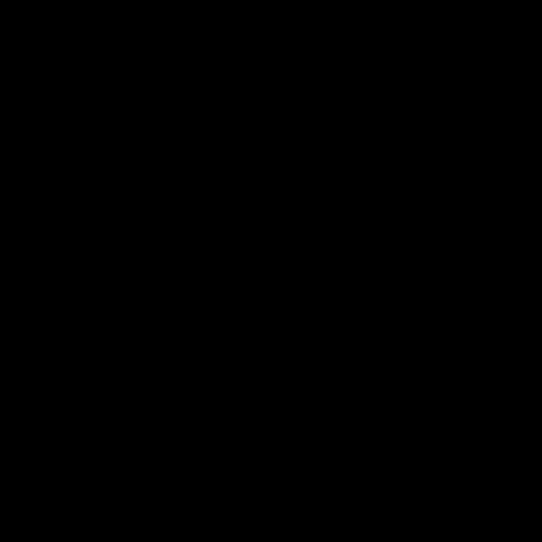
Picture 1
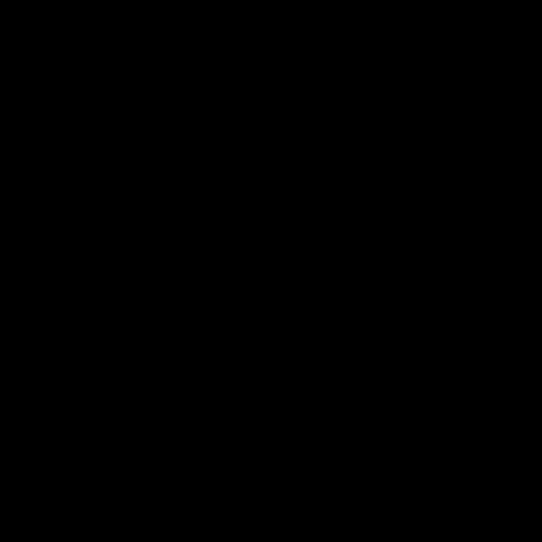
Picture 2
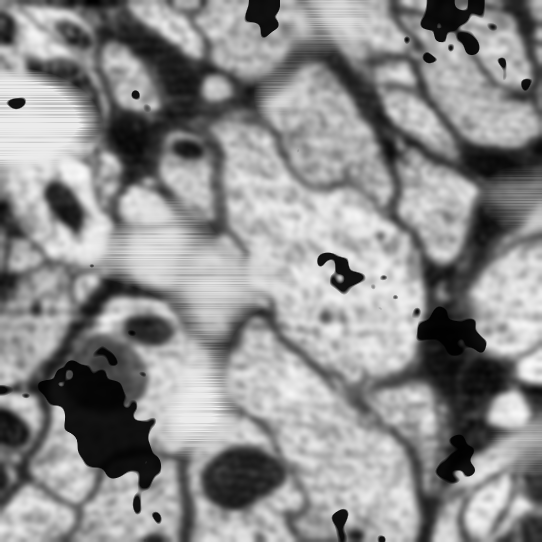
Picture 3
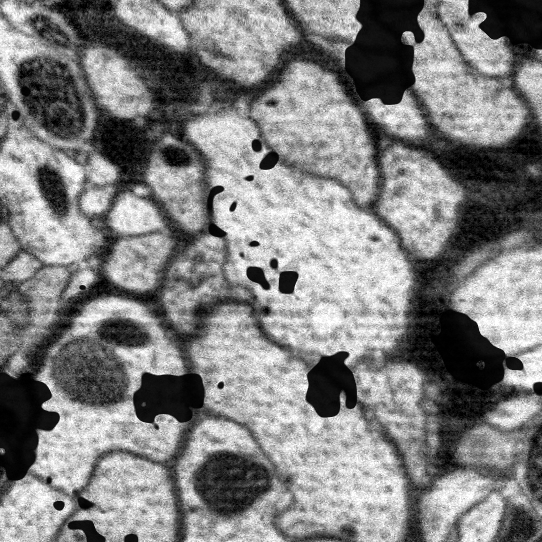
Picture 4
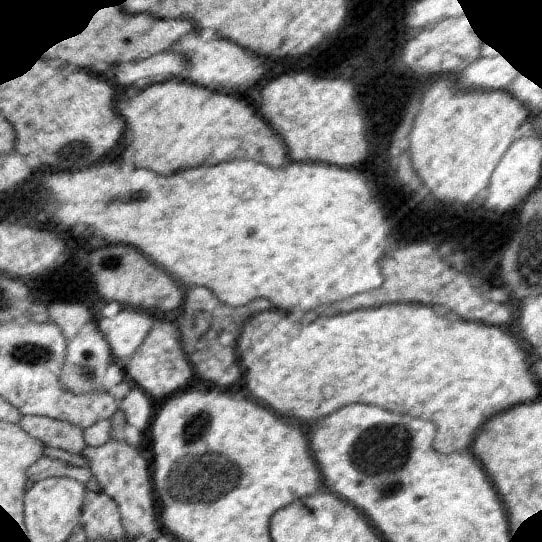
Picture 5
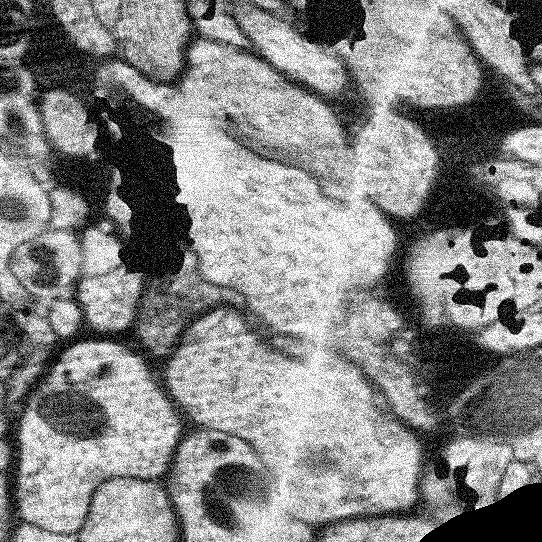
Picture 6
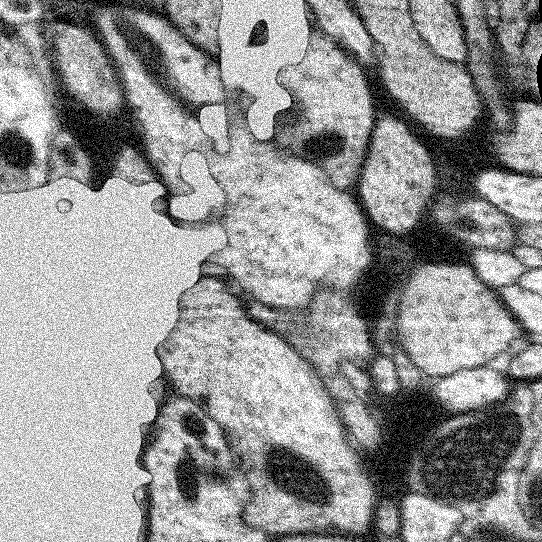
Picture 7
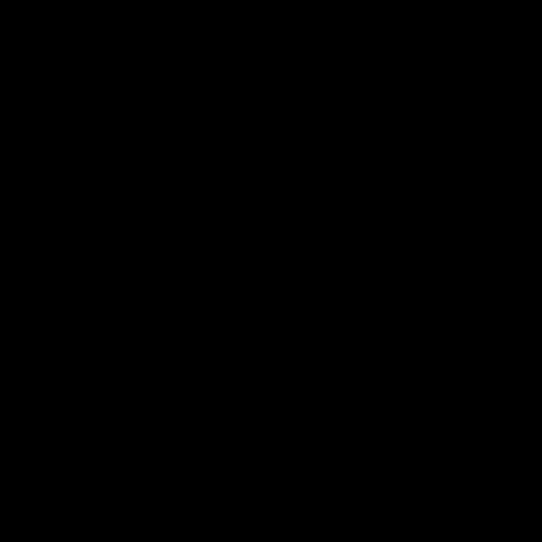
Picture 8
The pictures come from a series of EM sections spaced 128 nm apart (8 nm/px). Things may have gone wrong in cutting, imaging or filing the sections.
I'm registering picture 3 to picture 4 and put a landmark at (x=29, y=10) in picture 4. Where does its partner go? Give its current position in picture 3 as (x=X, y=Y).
(x=41, y=6)

